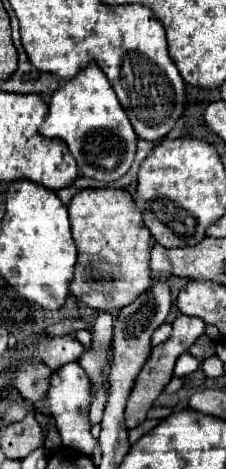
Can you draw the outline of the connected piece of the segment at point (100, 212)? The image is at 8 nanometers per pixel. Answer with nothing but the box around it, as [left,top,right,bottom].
[70,189,154,311]

